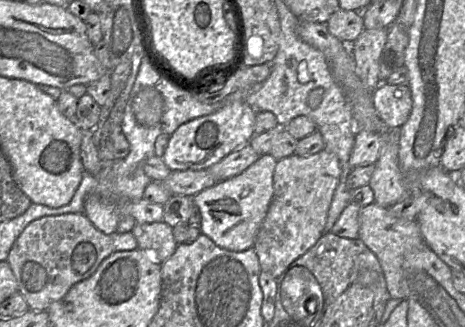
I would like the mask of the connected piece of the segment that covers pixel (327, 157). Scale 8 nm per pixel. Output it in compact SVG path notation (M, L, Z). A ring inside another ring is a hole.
M326 149L306 157L293 154L277 161L273 198L253 246L262 271L277 279L322 237L340 175L337 156Z

